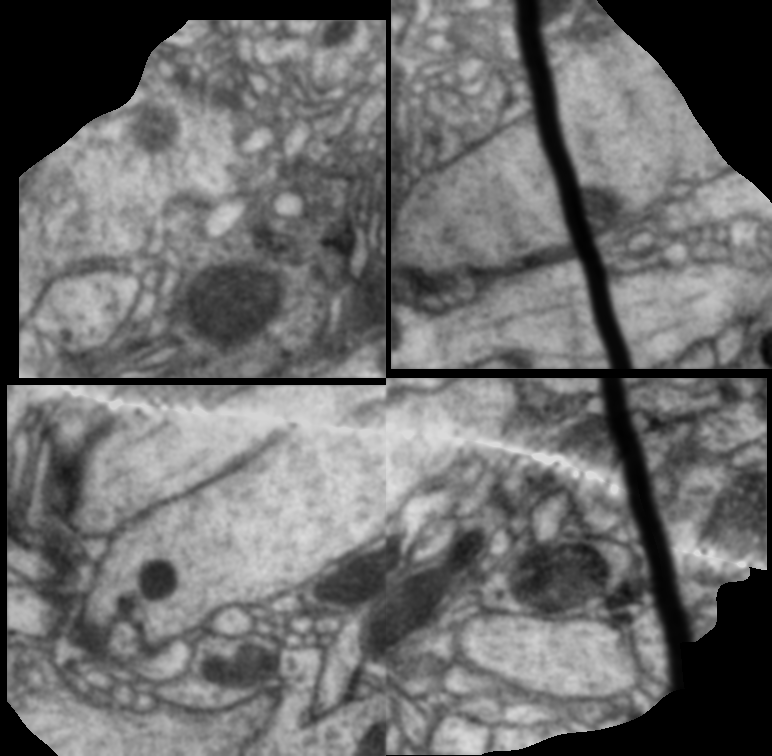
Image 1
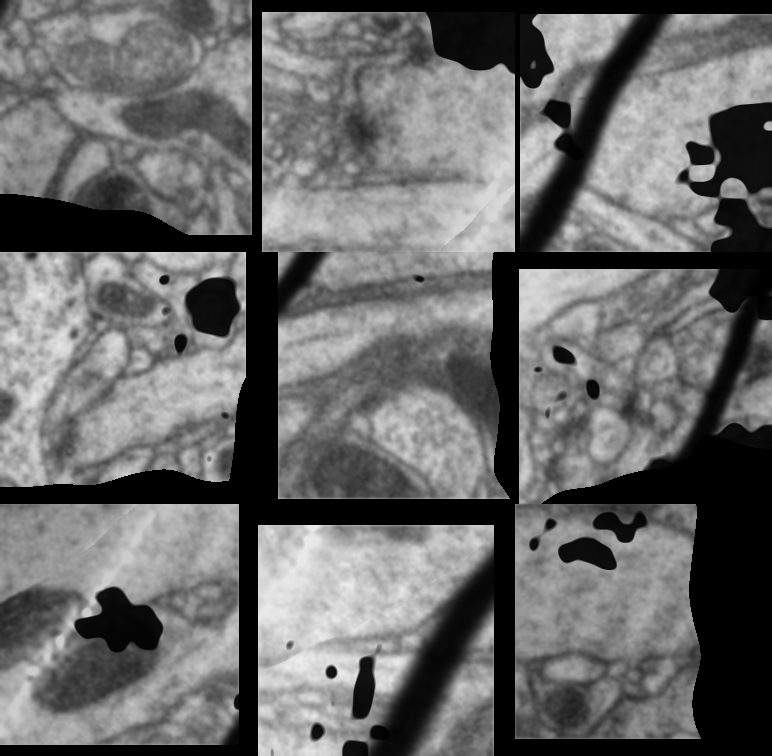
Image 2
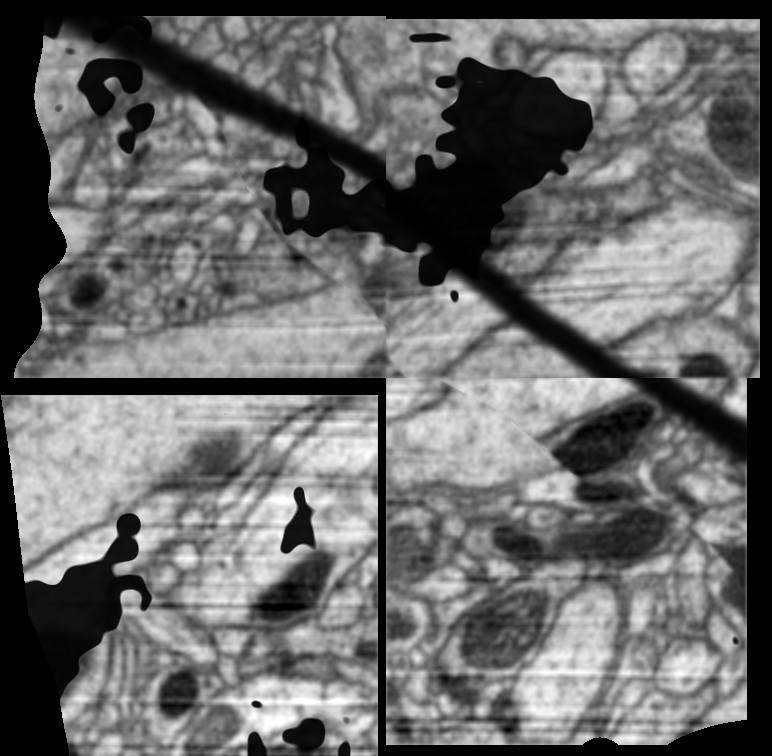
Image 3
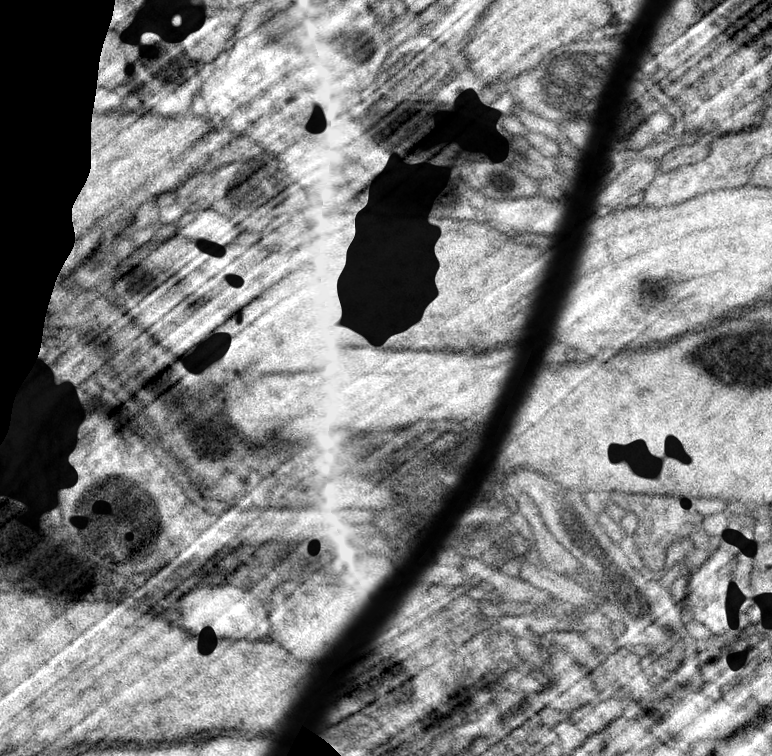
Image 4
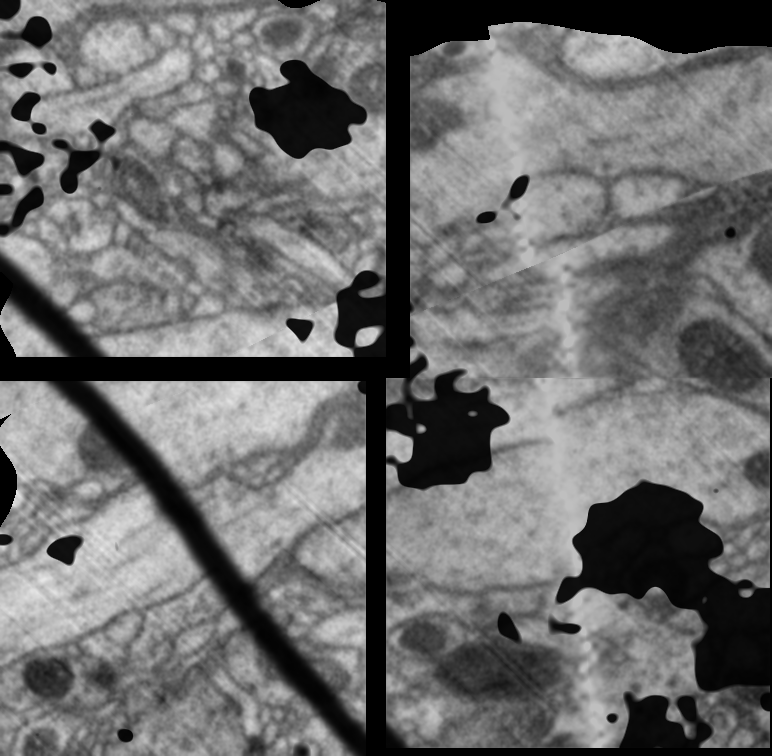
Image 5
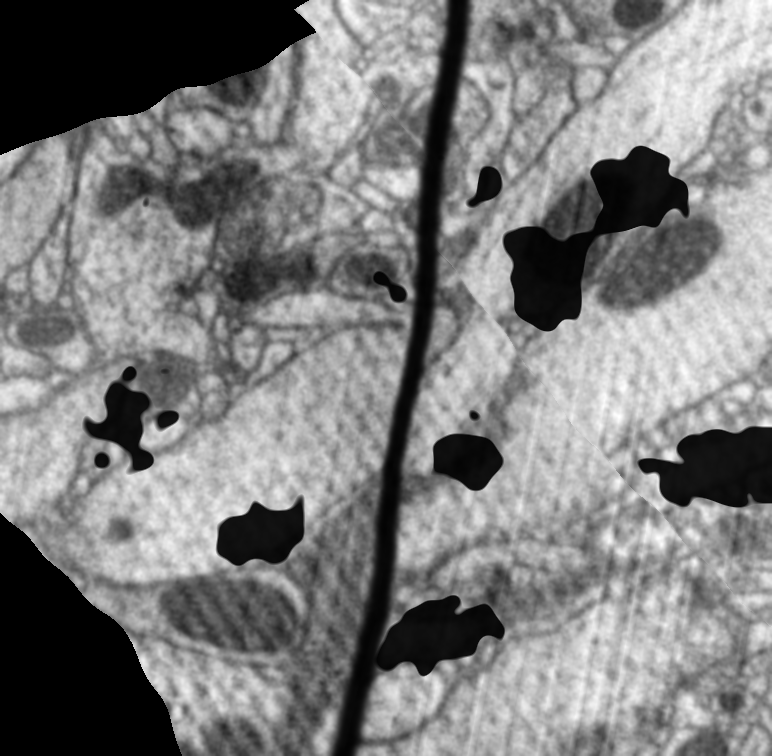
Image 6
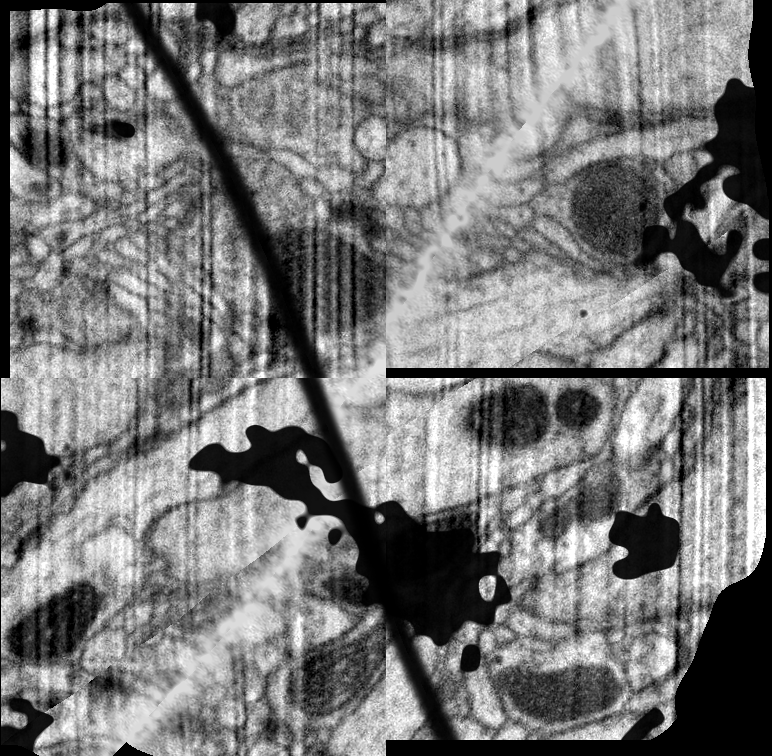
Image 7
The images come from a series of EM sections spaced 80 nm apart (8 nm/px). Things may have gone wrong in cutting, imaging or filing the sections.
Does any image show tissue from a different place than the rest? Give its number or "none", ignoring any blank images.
none

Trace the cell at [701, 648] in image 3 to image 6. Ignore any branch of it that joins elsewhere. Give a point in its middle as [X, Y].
[203, 132]

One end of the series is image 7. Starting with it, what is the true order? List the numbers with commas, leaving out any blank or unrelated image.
7, 3, 1, 4, 5, 6, 2

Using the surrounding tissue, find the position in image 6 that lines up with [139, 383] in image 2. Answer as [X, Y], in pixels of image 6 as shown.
[8, 260]

